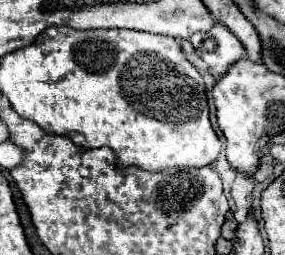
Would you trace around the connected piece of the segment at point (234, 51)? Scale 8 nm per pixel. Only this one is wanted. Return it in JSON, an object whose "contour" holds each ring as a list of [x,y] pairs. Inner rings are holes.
{"contour":[[[215,23],[207,33],[195,33],[191,39],[199,57],[213,69],[213,73],[227,73],[229,65],[247,57],[241,41],[223,25]]]}

